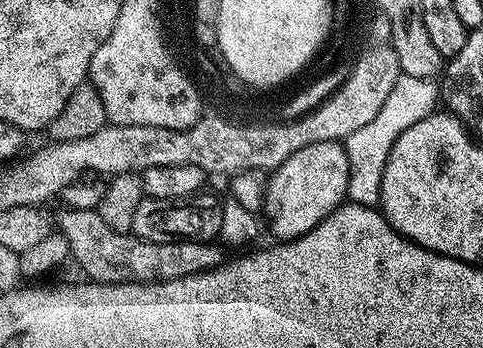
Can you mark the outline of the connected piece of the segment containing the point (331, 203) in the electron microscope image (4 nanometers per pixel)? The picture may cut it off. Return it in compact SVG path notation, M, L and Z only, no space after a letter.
M317 141L297 149L281 166L270 172L262 214L265 227L279 241L296 239L313 229L347 199L349 157L342 142Z

